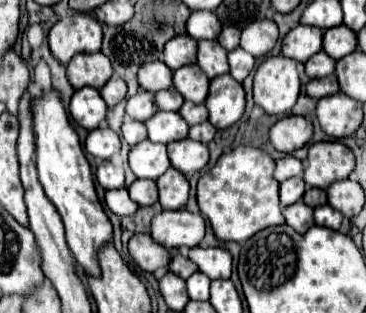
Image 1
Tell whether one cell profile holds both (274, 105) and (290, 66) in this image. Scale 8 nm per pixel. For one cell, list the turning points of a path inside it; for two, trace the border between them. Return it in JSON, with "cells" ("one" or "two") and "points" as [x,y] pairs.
{"cells":"one","points":[[281,87]]}

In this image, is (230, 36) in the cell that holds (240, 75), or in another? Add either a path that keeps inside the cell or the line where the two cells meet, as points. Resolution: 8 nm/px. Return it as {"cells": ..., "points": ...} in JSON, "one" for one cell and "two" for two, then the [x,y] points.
{"cells":"two","points":[[228,52],[233,51],[234,49],[236,49],[236,47],[239,46]]}

